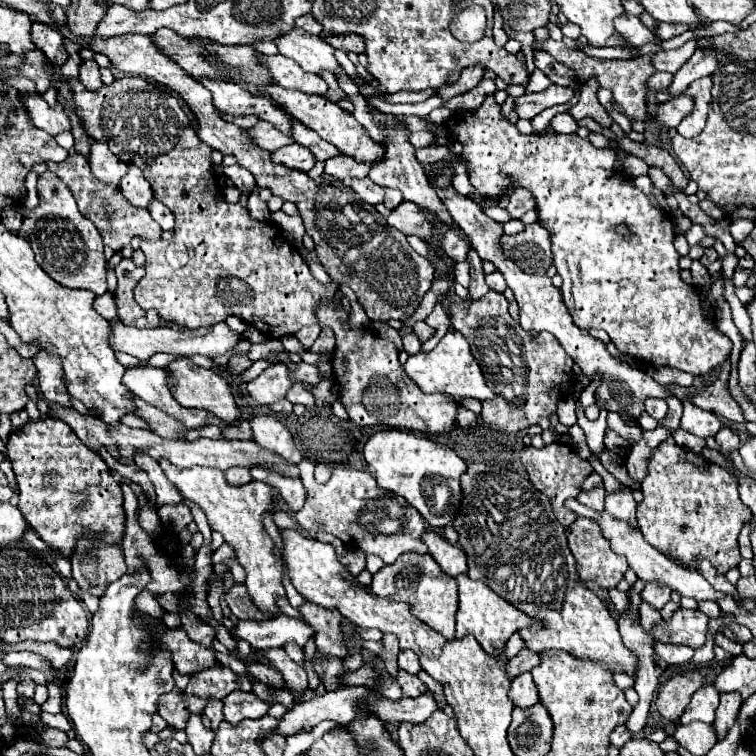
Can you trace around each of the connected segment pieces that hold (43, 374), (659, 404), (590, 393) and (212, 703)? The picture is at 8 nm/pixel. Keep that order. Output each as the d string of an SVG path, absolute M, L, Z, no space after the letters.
M40 348L38 354L34 356L34 364L38 368L38 386L42 390L42 396L48 402L70 406L70 394L64 382L62 358L58 354L50 354L46 348Z
M646 398L646 412L652 418L656 418L656 420L664 418L666 410L668 410L668 406L666 406L666 402L662 398Z
M596 372L596 378L594 378L594 382L590 382L588 384L588 388L584 388L582 390L582 394L580 394L580 398L578 398L578 404L582 406L582 408L586 408L588 404L594 404L594 390L600 386L600 382L602 382L602 374L600 372Z
M208 698L208 704L204 708L204 714L212 720L212 730L216 730L218 724L224 720L224 716L222 716L222 700Z

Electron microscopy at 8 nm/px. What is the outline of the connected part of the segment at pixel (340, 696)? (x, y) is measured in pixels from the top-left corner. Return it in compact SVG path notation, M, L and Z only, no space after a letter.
M342 686L324 692L322 696L314 696L308 702L294 702L278 720L276 732L290 736L302 728L312 728L322 720L334 720L348 726L350 720L354 720L354 714L358 714L356 700L364 700L366 692L366 686Z

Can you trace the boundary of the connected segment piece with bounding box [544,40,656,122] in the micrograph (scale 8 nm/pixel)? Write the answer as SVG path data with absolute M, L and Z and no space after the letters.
M548 40L544 44L544 50L548 54L552 54L560 64L568 66L570 70L574 70L574 76L576 76L578 82L586 82L590 78L596 78L602 88L610 88L614 92L614 100L618 102L618 106L622 108L622 112L628 118L646 122L646 118L648 118L648 112L646 112L648 84L646 82L656 72L654 66L652 66L652 56L654 54L644 54L644 56L636 56L636 58L630 58L630 60L598 60L598 58L586 56L580 50L566 48L562 42L554 42L554 40Z

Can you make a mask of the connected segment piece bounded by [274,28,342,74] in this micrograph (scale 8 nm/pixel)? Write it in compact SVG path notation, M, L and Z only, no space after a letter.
M294 28L288 34L282 34L282 38L274 40L280 54L292 58L302 66L306 72L320 74L322 70L336 72L342 68L334 56L334 48L316 34L308 34L302 28Z

